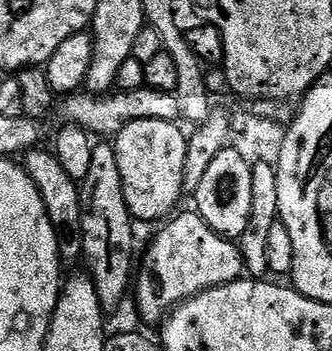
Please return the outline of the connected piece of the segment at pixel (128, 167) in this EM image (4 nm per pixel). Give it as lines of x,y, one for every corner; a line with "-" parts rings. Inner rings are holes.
142,120
126,124
119,131
119,135
114,137
113,145
125,202
136,221
162,221
180,207
179,199
184,199
187,136
178,128
179,126
170,120

